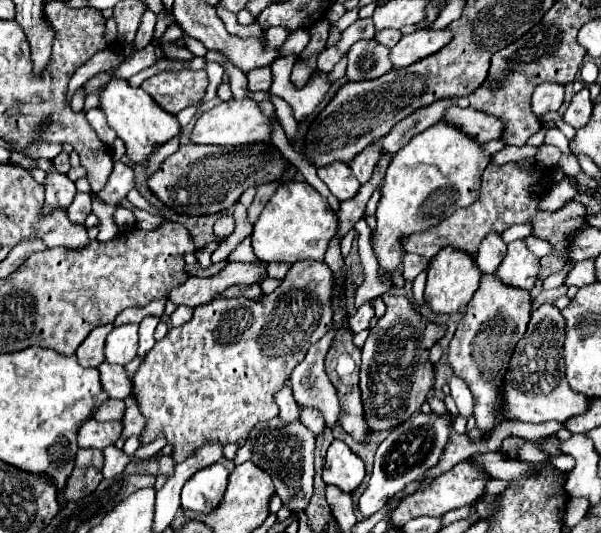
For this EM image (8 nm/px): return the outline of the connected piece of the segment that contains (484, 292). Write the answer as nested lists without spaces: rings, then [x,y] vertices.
[[[497,275],[483,277],[477,293],[467,305],[457,331],[449,343],[449,365],[467,383],[473,393],[473,409],[477,427],[489,433],[497,423],[505,421],[499,411],[501,383],[517,341],[523,337],[531,319],[531,295],[525,289],[501,285]]]

